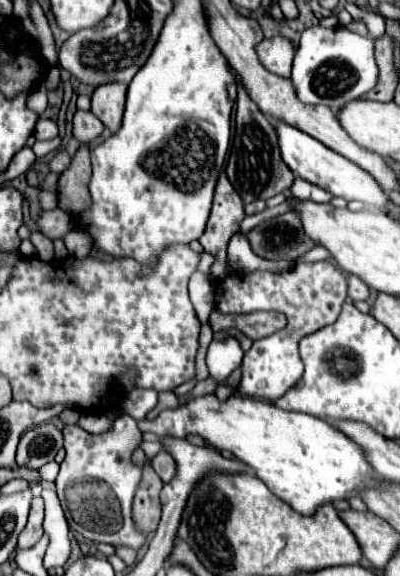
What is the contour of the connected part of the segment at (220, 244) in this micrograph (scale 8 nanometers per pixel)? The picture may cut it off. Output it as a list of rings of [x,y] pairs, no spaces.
[[[222,173],[216,185],[216,193],[214,193],[208,229],[200,237],[204,251],[216,257],[216,269],[212,269],[212,277],[218,281],[230,273],[226,265],[226,247],[232,235],[240,231],[240,223],[244,217],[246,217],[244,201],[236,193],[236,189],[230,185],[226,173]]]

